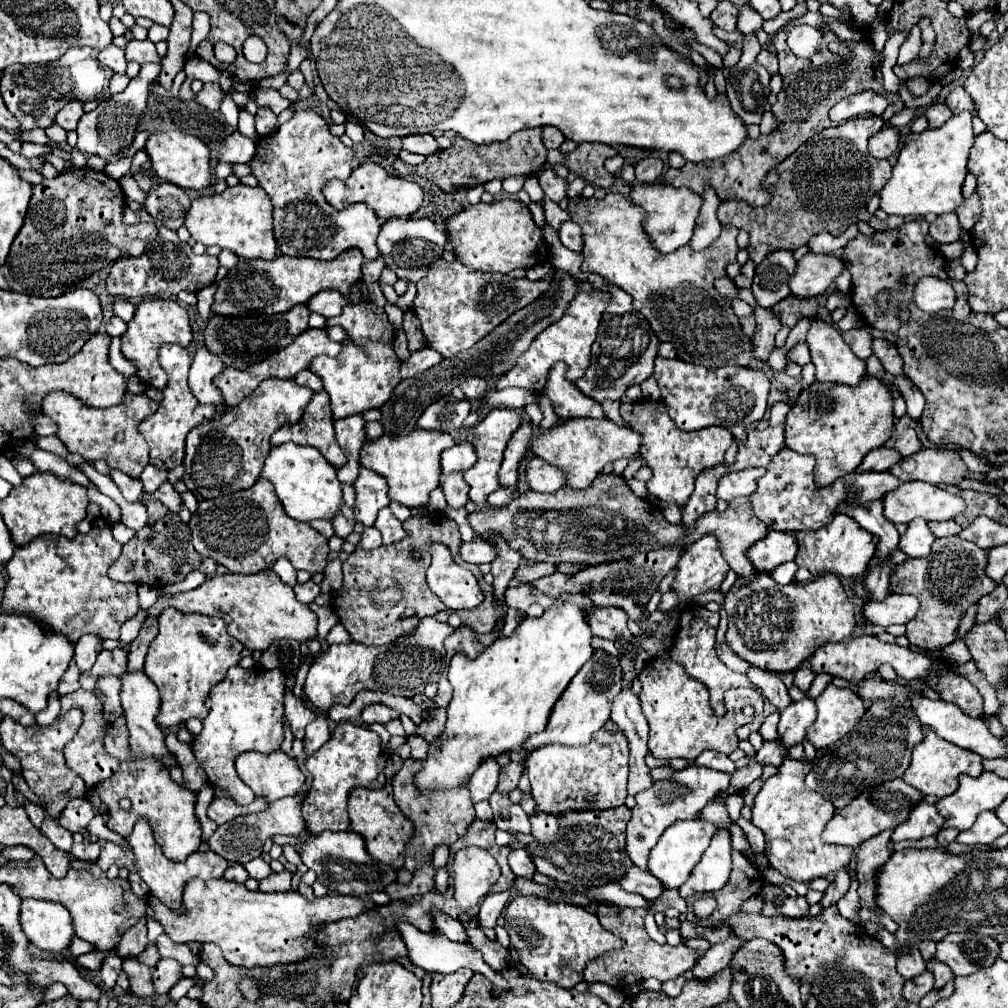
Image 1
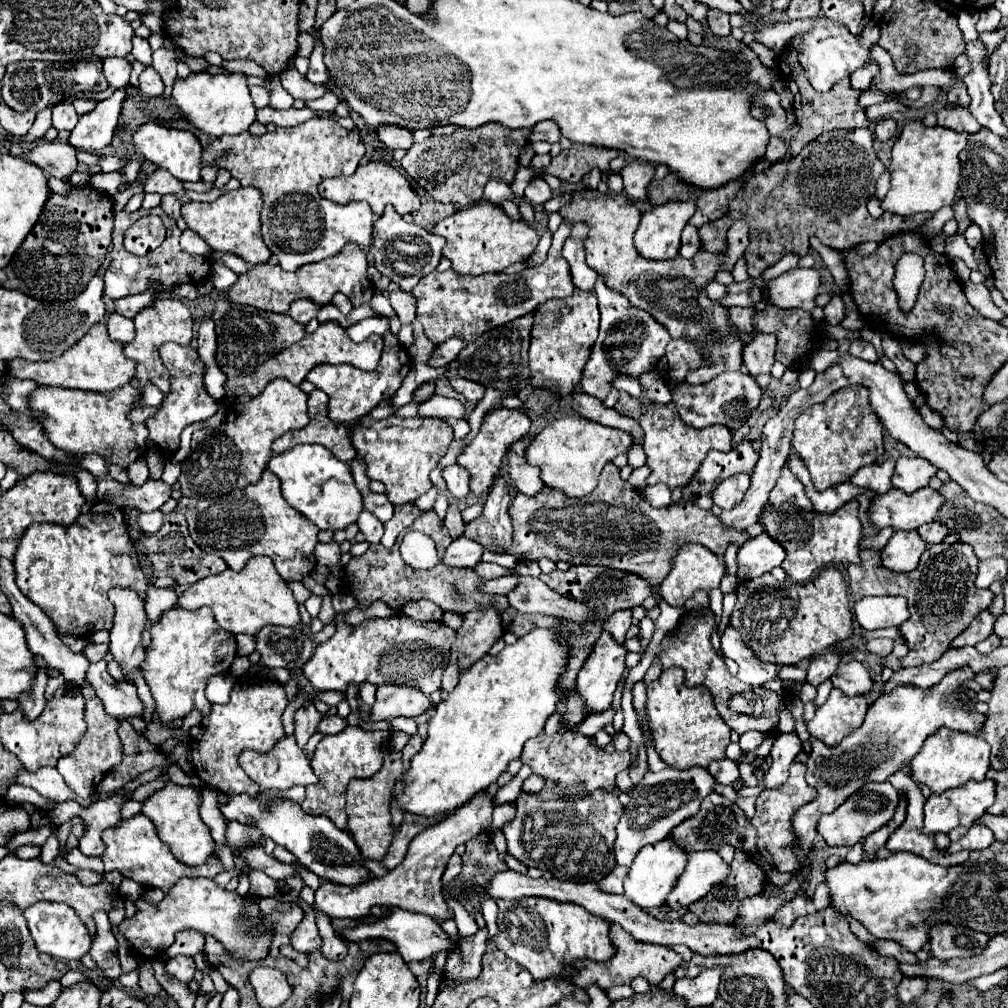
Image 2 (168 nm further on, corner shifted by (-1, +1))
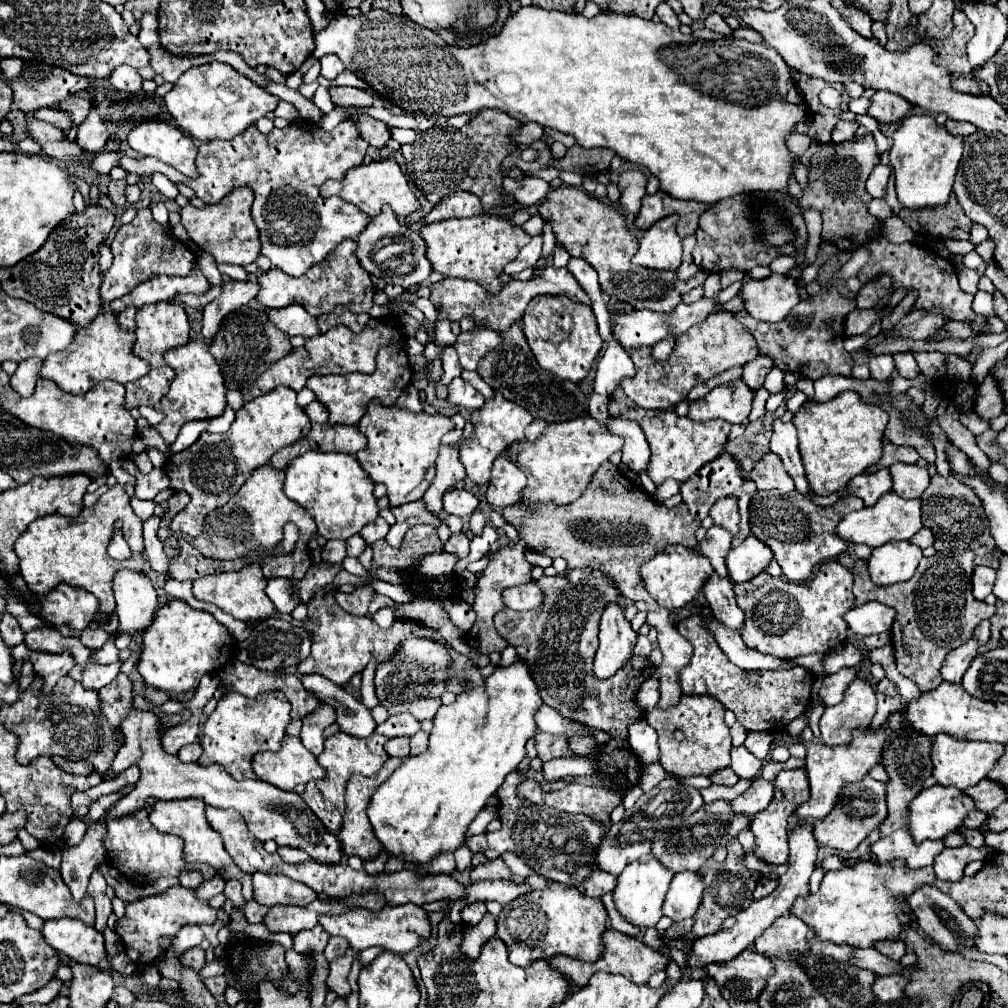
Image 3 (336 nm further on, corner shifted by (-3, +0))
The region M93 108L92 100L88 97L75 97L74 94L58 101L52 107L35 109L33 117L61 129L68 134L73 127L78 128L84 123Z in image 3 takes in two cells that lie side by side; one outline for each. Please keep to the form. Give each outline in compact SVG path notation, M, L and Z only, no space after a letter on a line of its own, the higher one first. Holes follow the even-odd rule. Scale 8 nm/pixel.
M73 94L58 101L53 107L70 114L73 127L78 128L80 124L84 123L88 114L90 114L93 103L88 97L75 97Z
M53 106L35 109L32 114L33 117L36 117L36 119L39 119L39 121L52 124L54 127L61 129L61 131L65 134L68 134L68 131L73 129L70 114L62 112L60 109L54 108Z

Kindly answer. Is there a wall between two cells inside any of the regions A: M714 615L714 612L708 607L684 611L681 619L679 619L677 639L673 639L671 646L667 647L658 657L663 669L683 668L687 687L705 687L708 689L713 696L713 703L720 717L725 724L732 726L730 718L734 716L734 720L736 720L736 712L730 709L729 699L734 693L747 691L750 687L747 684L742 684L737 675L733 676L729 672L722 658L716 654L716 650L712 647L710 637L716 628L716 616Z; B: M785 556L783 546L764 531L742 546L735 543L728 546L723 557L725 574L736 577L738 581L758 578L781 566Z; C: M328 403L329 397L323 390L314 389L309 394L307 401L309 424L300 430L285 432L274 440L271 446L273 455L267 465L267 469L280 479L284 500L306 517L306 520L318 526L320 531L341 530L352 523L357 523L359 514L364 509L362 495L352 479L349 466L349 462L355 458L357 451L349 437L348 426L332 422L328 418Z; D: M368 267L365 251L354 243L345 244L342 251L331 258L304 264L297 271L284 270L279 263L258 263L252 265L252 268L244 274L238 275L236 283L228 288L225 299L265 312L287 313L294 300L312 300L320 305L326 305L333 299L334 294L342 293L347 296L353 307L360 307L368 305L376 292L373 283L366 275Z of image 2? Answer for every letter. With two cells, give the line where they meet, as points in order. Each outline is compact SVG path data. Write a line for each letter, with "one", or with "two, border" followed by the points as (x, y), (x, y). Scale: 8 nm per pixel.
A: one
B: two, border (739, 546), (736, 552), (736, 577)
C: two, border (273, 453), (284, 451), (297, 443), (317, 443), (325, 447), (341, 461), (348, 463)
D: one

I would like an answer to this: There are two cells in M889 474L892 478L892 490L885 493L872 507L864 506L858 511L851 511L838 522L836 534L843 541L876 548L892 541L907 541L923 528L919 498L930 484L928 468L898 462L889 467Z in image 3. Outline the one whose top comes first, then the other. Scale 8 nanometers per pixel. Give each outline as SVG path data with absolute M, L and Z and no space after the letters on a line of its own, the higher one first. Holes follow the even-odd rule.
M895 463L889 467L892 478L892 491L902 499L916 499L930 484L928 468L916 464Z
M890 490L872 507L864 506L858 511L851 511L842 517L836 527L836 534L847 543L861 543L868 547L881 547L892 541L907 541L923 528L921 519L921 502L916 499L902 499Z

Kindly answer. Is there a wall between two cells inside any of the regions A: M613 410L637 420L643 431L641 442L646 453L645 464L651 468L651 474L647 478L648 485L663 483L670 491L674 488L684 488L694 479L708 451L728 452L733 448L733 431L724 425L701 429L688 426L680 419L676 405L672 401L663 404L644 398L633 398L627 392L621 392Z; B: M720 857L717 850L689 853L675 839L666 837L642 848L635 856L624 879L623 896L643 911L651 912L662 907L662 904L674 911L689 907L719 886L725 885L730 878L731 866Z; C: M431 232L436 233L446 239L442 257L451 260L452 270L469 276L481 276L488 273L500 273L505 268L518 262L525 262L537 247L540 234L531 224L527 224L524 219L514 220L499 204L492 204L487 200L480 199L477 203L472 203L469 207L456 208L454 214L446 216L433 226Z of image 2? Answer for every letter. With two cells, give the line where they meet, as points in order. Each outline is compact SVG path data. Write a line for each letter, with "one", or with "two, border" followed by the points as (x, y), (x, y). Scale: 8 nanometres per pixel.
A: one
B: two, border (691, 853), (685, 863), (684, 871), (674, 882), (672, 889), (665, 898), (665, 903)
C: one

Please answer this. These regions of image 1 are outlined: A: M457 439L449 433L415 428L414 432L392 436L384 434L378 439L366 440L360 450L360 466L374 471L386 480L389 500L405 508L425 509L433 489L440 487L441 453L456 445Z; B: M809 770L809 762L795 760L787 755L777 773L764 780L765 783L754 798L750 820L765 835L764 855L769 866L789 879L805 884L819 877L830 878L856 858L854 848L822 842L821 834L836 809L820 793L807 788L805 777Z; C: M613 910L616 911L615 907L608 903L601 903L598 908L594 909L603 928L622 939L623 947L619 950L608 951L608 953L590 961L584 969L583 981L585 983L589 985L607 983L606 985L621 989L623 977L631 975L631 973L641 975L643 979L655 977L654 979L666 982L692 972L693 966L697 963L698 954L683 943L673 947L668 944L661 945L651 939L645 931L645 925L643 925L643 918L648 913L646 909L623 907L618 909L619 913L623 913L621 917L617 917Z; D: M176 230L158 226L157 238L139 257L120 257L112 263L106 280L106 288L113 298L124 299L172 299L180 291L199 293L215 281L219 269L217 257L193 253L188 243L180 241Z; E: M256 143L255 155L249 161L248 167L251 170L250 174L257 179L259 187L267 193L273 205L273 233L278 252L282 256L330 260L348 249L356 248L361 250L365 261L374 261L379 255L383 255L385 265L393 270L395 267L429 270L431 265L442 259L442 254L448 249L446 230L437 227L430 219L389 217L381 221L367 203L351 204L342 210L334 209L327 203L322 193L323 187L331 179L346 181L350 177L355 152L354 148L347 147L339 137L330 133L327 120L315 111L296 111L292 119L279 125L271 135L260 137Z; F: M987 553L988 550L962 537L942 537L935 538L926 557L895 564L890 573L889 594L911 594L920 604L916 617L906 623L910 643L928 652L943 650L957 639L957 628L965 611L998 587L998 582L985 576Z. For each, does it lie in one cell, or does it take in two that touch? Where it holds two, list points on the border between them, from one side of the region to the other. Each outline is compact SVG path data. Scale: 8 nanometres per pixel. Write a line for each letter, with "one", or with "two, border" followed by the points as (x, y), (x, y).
A: one
B: one
C: one
D: one
E: two, border (382, 221), (376, 237), (376, 247), (381, 254)
F: one

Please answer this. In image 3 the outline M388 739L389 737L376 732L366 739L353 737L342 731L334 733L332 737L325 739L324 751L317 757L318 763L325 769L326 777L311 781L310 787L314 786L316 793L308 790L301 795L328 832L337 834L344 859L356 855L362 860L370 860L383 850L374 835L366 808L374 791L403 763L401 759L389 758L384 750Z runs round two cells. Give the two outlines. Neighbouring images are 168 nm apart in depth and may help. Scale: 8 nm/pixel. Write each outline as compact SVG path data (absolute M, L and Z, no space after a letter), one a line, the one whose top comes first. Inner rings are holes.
M342 731L334 733L332 737L325 739L324 751L317 757L318 763L325 769L326 777L322 780L313 780L310 787L314 786L316 793L311 790L304 792L301 796L308 804L314 815L320 819L328 832L337 834L342 826L342 816L345 813L345 789L347 781L355 774L365 776L376 776L389 758L384 750L389 737L379 735L376 732L372 736L362 739L347 735Z
M388 758L385 765L379 771L376 776L365 776L361 774L355 774L347 781L345 789L345 813L342 816L342 826L337 831L337 837L340 840L341 850L343 851L344 859L356 855L362 860L370 860L378 856L378 852L383 850L381 843L377 841L372 824L369 821L368 815L366 815L368 802L370 797L382 783L386 782L392 775L392 772L400 767L403 763L398 758Z

